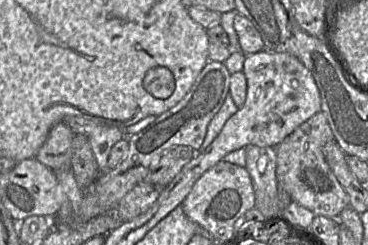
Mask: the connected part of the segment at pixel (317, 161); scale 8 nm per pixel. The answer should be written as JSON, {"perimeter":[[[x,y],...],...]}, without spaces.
{"perimeter":[[[318,112],[289,134],[275,147],[275,151],[278,186],[291,196],[292,201],[308,208],[316,216],[335,219],[344,208],[350,206],[350,200],[323,153],[325,144],[333,140],[334,134],[327,117],[323,112]]]}

